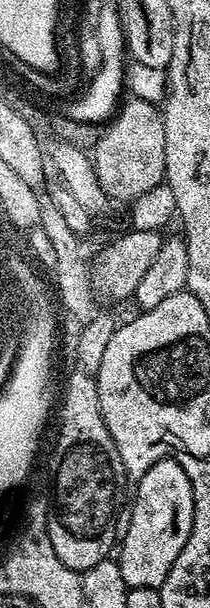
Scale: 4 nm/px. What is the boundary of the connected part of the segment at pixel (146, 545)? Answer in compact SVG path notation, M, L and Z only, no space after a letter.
M177 459L157 460L136 482L134 505L130 508L130 525L122 540L122 553L116 556L120 574L127 588L157 588L166 583L172 562L180 558L188 534L192 534L194 495Z

